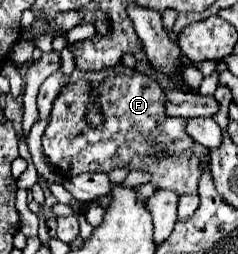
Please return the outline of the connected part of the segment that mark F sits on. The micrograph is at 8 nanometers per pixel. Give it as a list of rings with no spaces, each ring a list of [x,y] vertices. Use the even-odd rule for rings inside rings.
[[[134,70],[130,76],[114,74],[102,82],[76,80],[66,84],[56,98],[52,118],[42,136],[42,150],[62,178],[72,178],[82,172],[110,174],[114,168],[128,168],[150,174],[150,184],[158,190],[162,188],[176,194],[198,194],[198,180],[202,174],[202,164],[208,160],[208,148],[200,146],[192,136],[188,136],[186,124],[188,118],[168,118],[168,114],[164,114],[164,92],[146,74]],[[92,102],[98,102],[102,114],[102,122],[96,128],[90,128],[86,120]]]

